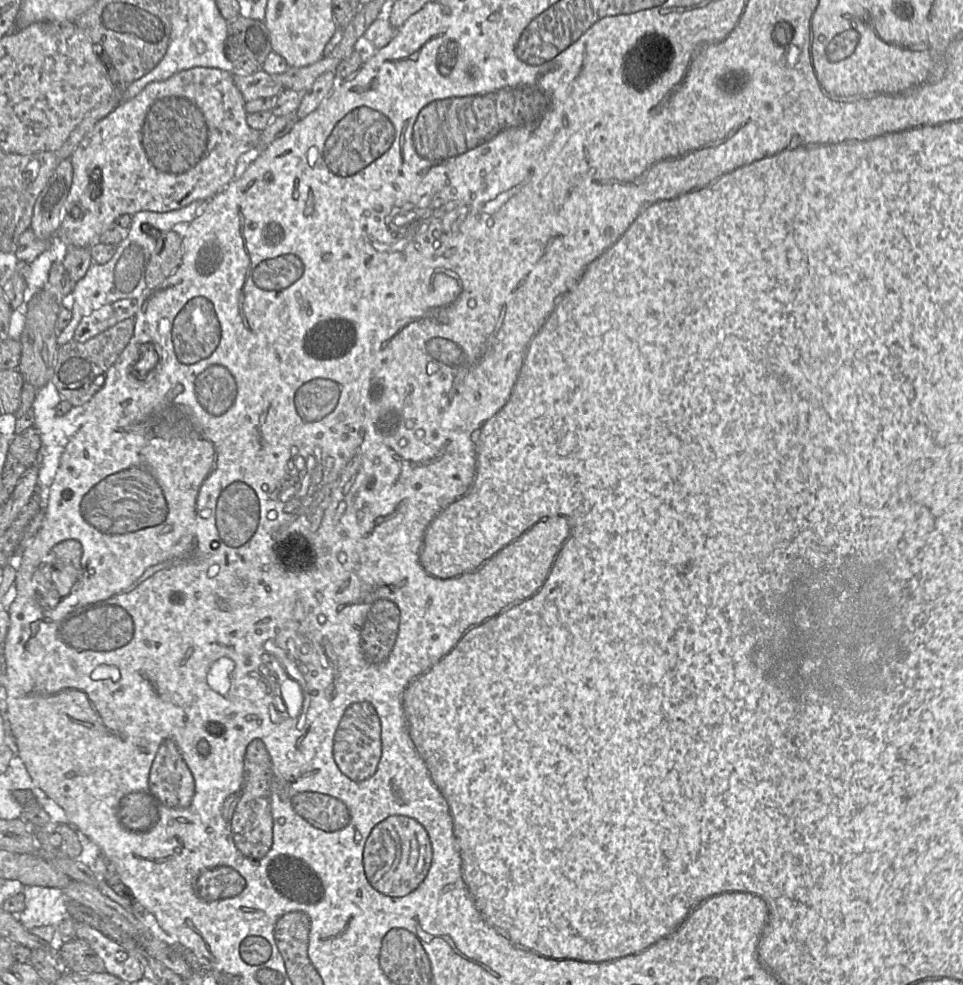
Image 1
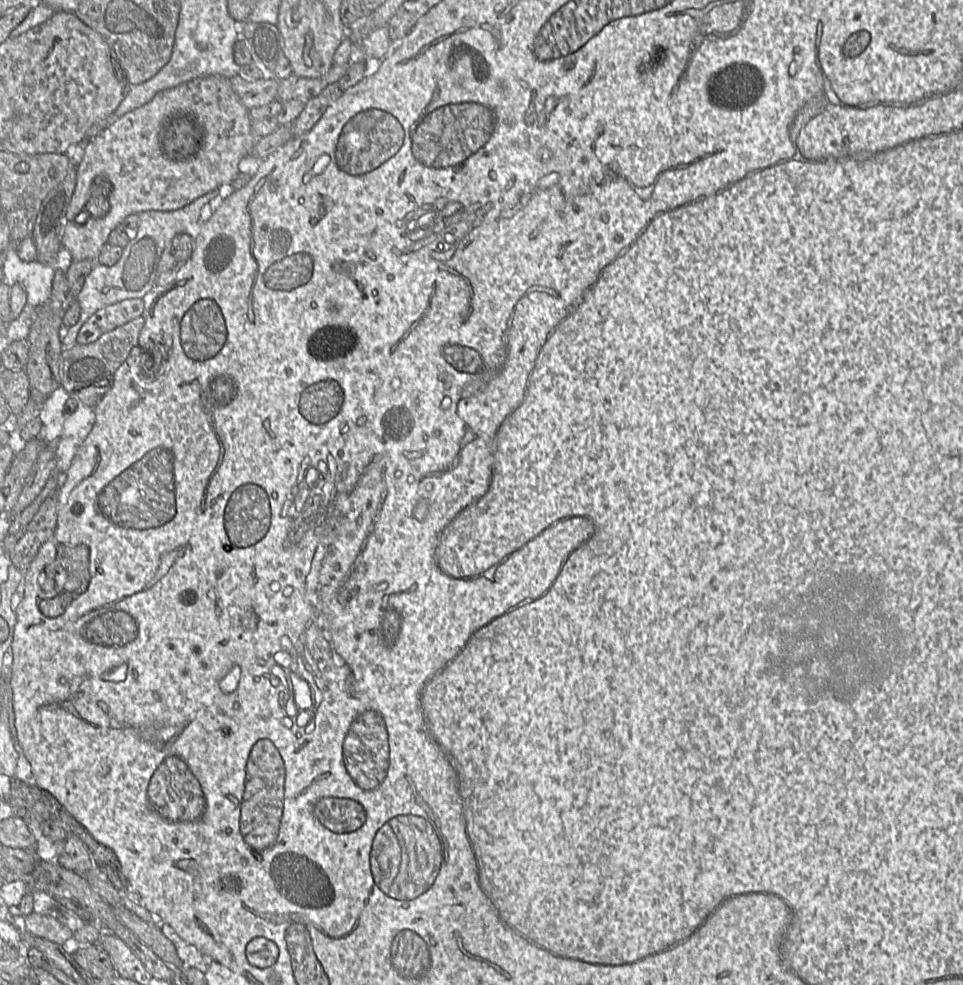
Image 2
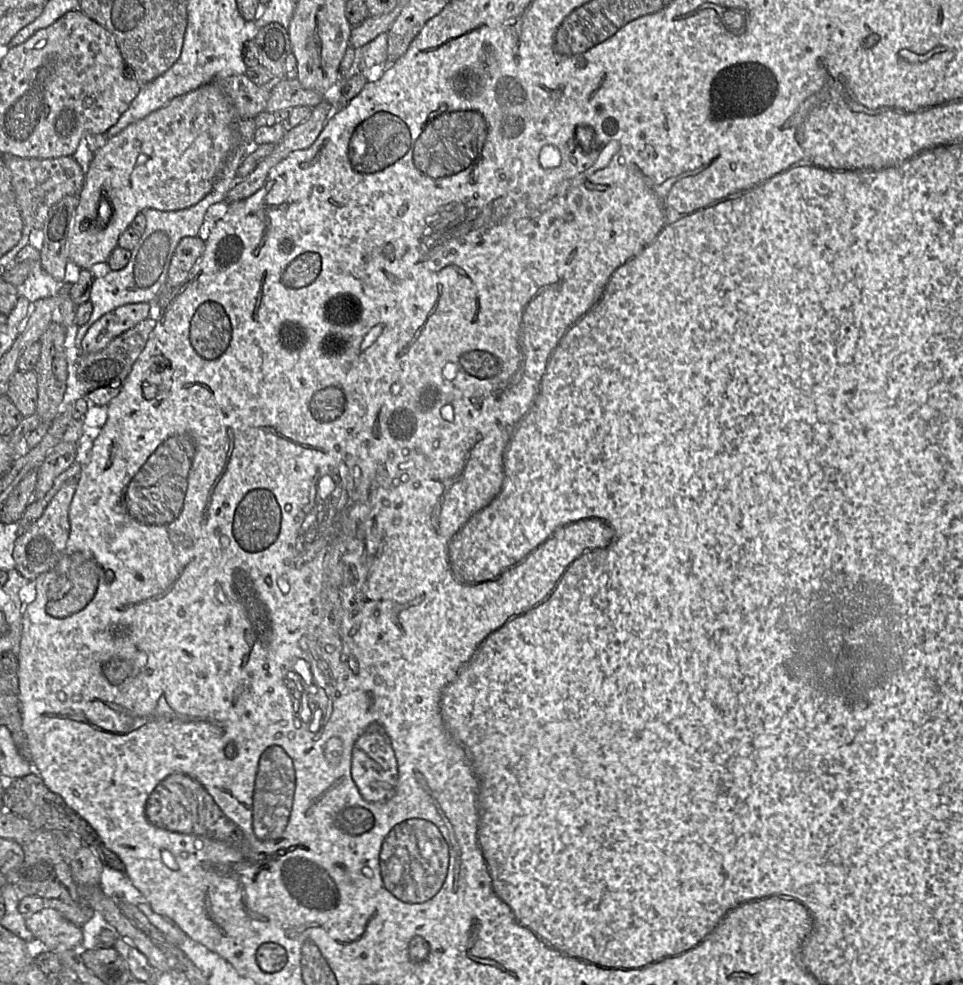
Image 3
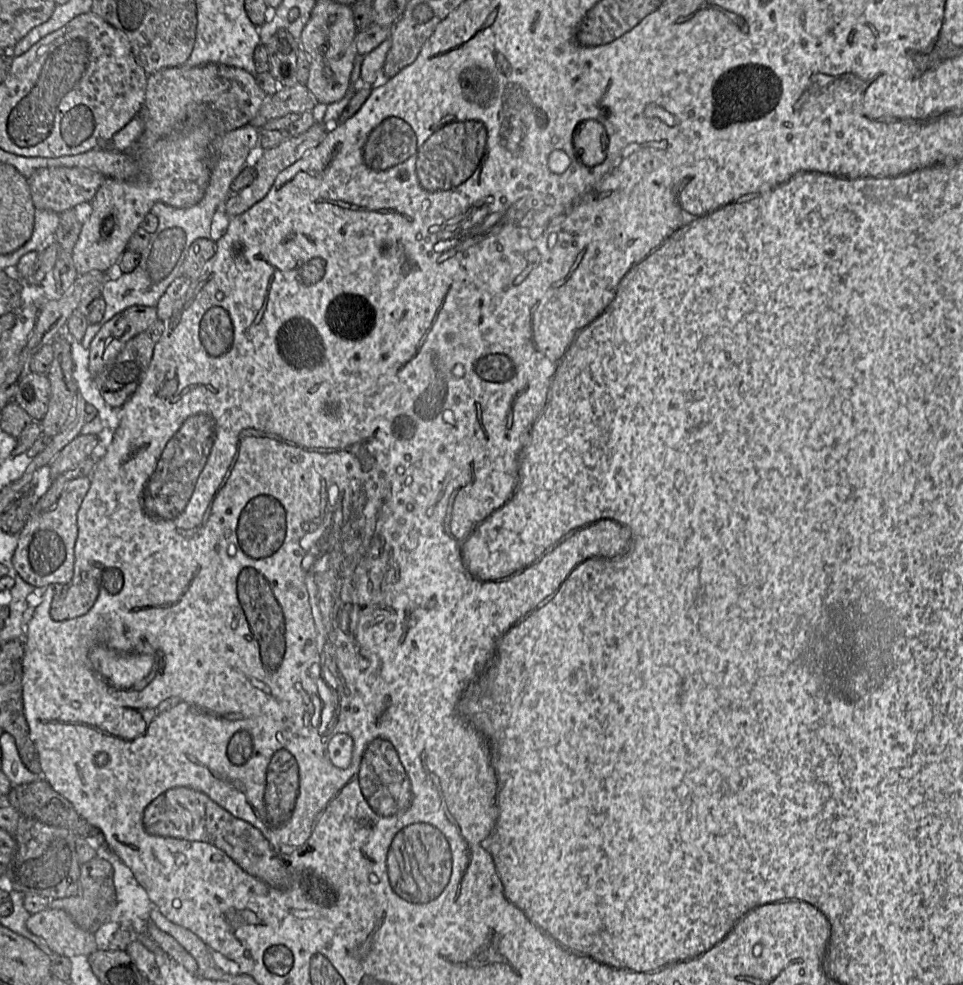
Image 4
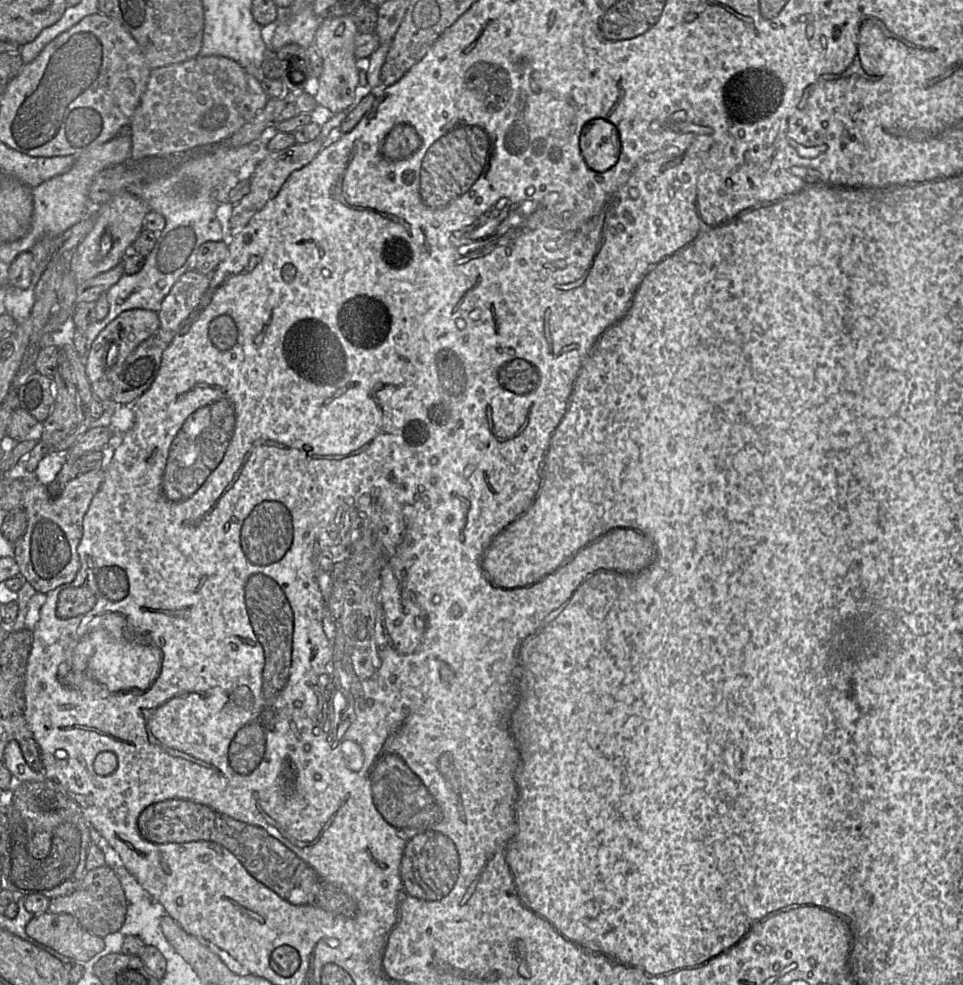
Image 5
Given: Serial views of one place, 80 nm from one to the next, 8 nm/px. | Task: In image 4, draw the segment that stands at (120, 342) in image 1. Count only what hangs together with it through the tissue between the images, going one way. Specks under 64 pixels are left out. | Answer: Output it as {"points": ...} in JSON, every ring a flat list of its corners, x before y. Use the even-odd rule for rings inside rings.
{"points":[[156,320,145,331,127,341,123,349,112,361,101,367,94,375,91,375,94,385,109,406,122,407,135,392,148,370,154,347,163,331,164,323]]}

